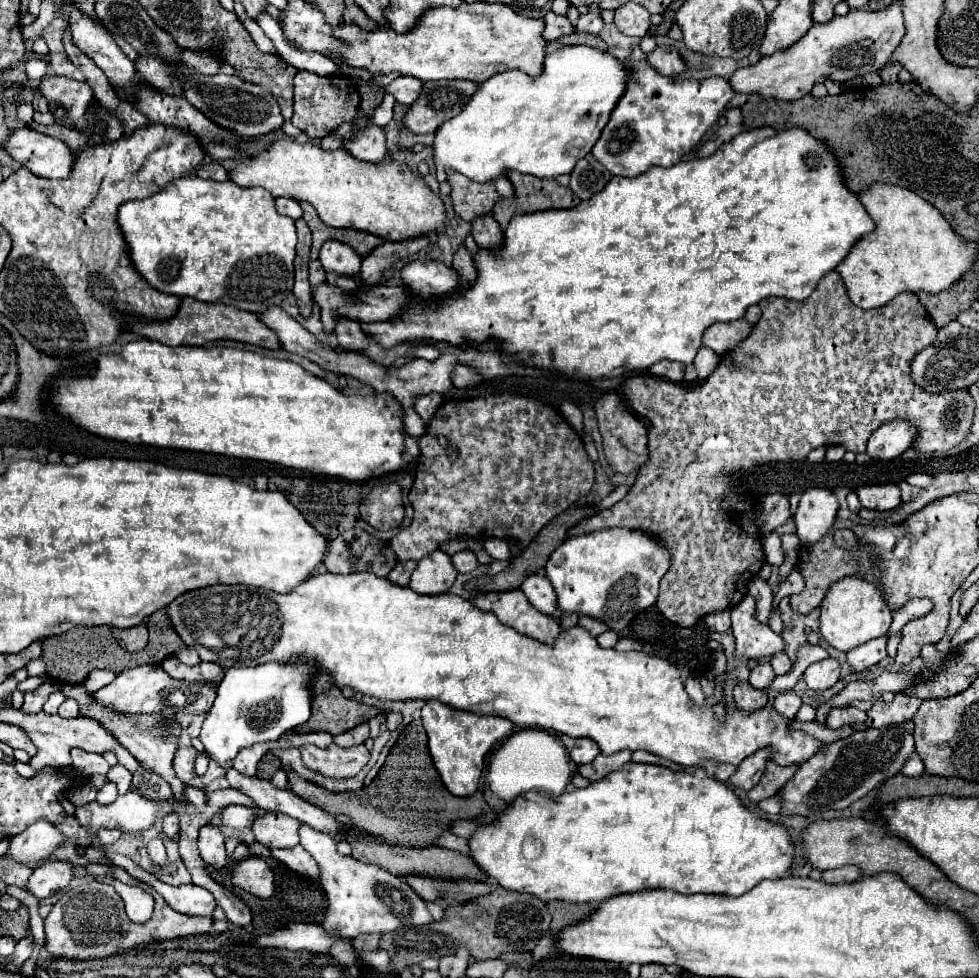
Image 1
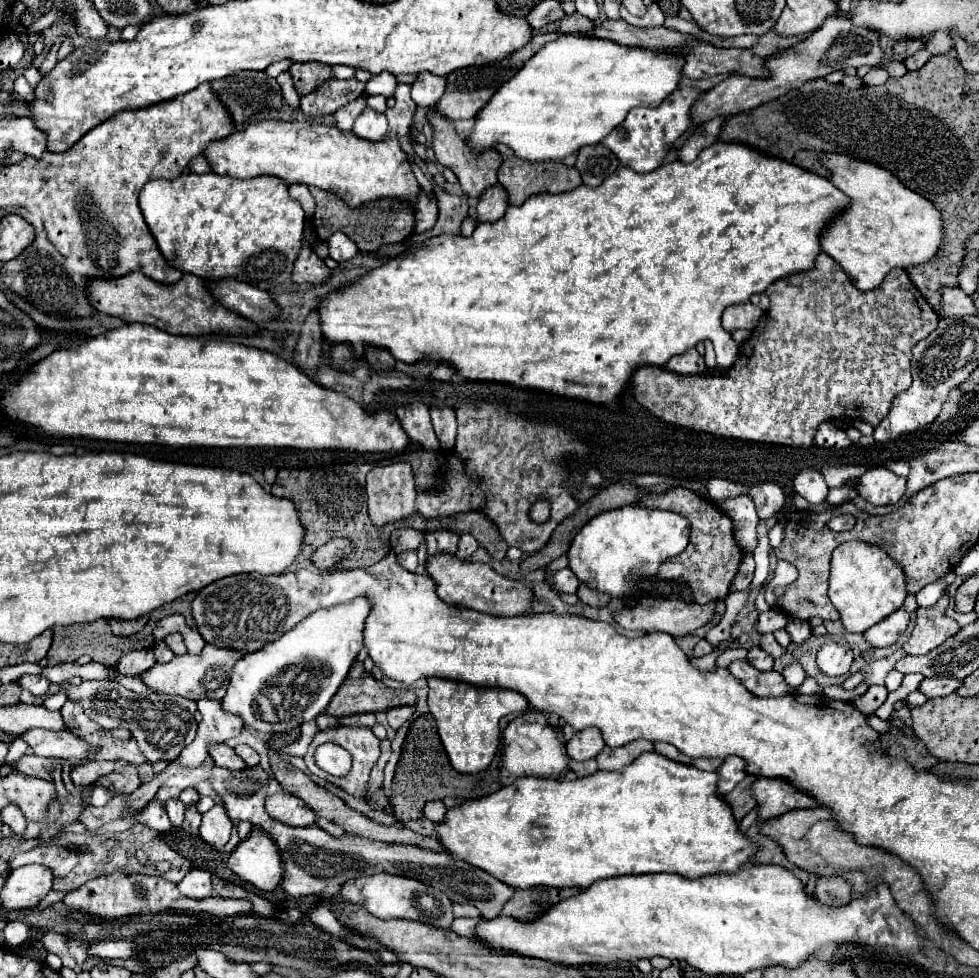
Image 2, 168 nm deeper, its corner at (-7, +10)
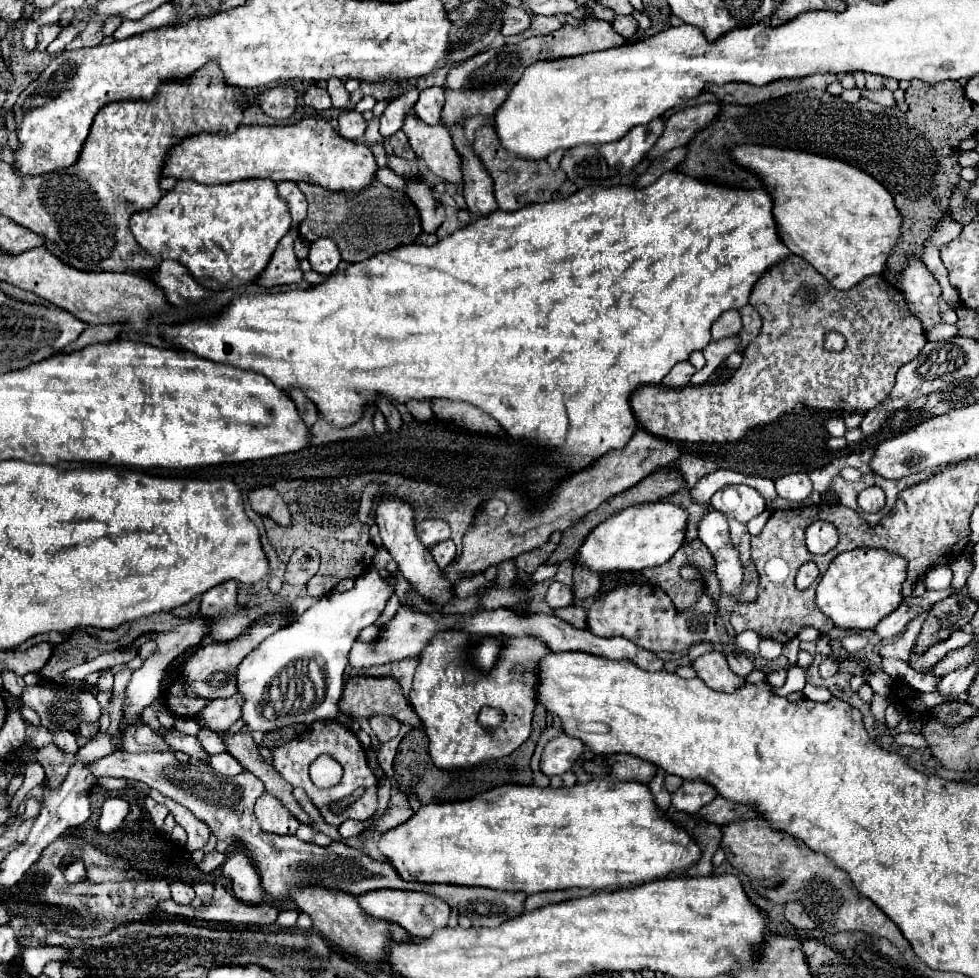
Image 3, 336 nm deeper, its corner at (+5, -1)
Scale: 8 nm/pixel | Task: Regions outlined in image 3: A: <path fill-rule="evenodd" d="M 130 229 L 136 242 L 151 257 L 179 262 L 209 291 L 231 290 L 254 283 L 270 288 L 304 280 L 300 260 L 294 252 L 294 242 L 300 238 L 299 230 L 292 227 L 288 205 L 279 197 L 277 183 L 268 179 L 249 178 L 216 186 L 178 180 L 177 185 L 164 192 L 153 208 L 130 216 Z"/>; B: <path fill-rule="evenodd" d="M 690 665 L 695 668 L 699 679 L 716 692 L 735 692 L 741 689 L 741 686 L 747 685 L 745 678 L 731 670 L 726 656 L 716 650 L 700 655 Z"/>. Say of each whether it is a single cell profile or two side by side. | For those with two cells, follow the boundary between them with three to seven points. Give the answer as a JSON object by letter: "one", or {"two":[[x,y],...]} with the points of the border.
{"A":{"two":[[292,227],[276,245],[272,256],[256,282]]},"B":"one"}

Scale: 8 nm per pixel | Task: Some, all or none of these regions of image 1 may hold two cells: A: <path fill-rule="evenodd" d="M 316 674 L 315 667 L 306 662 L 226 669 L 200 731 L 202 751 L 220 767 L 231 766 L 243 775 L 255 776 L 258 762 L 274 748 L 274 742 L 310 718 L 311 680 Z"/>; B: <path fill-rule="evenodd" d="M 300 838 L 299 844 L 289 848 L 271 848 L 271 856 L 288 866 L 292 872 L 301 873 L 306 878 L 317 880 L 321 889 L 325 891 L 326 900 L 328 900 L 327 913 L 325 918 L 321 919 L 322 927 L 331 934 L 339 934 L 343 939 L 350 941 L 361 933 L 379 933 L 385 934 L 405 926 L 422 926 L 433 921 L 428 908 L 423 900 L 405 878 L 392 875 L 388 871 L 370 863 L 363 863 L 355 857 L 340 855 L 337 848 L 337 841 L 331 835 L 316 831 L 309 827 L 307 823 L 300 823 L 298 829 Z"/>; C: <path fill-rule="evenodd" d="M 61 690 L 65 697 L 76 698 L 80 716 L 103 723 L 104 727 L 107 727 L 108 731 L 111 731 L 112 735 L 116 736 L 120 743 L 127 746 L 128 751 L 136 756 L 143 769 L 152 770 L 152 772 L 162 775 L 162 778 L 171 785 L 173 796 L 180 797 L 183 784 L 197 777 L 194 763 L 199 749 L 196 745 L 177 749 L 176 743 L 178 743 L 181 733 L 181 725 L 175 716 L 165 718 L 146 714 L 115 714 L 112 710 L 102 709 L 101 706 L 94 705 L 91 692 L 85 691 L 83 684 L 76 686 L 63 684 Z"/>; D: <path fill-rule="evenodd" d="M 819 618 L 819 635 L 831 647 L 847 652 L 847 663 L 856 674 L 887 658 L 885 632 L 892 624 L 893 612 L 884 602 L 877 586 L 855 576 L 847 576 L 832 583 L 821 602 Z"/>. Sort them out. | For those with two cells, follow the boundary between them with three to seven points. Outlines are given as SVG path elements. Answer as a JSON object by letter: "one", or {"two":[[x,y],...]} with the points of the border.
{"A":{"two":[[273,742],[265,741],[244,747],[231,761],[231,765]]},"B":{"two":[[299,843],[315,861],[318,868],[318,880]]},"C":{"two":[[177,749],[173,754],[172,769],[175,777],[182,784]]},"D":{"two":[[884,636],[876,636],[846,651]]}}

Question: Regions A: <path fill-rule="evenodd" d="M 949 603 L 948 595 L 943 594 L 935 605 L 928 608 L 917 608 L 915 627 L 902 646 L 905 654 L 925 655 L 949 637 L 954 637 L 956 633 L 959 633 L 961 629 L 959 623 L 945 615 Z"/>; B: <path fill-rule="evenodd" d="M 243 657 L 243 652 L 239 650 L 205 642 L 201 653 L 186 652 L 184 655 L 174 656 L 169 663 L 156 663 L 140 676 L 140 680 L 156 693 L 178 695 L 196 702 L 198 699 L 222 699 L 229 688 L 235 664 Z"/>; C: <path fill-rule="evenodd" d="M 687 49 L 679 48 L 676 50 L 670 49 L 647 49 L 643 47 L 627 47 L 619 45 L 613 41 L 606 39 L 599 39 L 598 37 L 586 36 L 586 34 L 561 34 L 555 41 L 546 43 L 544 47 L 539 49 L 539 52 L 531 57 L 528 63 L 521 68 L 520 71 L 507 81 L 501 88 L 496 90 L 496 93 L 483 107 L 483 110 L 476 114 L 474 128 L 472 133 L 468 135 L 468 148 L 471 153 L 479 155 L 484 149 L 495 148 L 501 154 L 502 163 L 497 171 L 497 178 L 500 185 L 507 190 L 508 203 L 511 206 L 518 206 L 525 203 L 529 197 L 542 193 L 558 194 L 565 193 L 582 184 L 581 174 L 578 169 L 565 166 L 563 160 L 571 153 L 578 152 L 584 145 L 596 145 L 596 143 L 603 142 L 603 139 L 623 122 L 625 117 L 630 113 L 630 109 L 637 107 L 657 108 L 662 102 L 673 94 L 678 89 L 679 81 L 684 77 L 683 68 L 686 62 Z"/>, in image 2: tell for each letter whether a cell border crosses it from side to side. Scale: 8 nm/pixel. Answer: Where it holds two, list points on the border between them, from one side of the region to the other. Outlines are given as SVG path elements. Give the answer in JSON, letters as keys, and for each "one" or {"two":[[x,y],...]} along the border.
{"A":"one","B":"one","C":{"two":[[493,147],[497,143],[505,144],[515,155],[526,160],[547,159],[562,161]]}}

